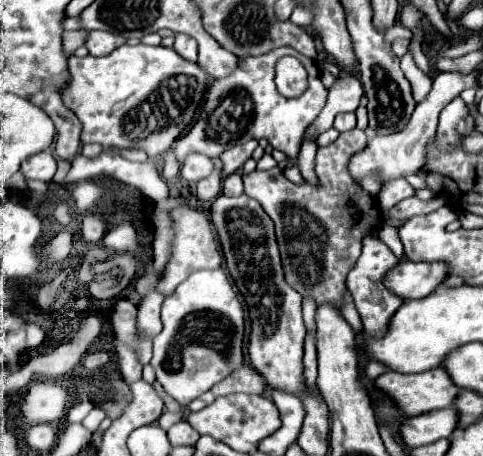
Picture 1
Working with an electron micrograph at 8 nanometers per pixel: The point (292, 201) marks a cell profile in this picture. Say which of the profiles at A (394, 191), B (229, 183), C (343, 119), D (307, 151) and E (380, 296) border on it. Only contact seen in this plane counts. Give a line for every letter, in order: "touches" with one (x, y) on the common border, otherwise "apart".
A: touches (376, 203)
B: touches (242, 183)
C: touches (348, 130)
D: touches (315, 172)
E: touches (357, 258)

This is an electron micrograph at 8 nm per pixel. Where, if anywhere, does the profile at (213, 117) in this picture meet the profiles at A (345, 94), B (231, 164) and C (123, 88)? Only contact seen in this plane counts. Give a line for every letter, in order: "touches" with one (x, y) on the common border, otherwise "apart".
A: touches (321, 110)
B: touches (237, 144)
C: touches (197, 114)

